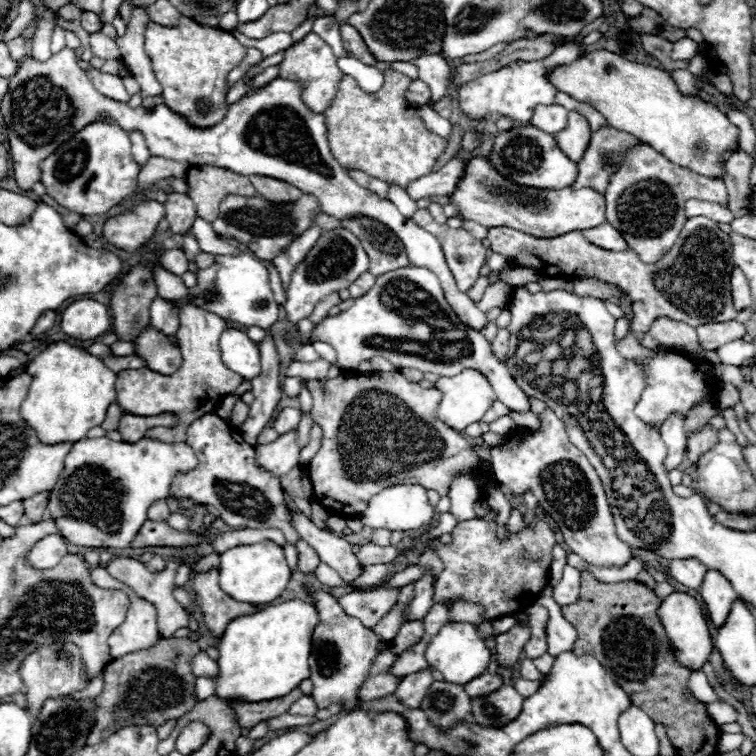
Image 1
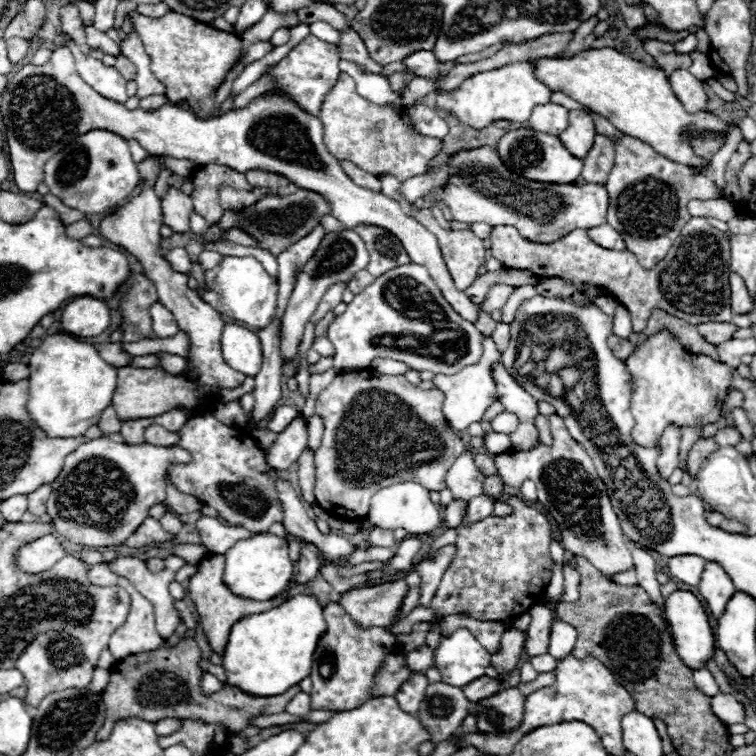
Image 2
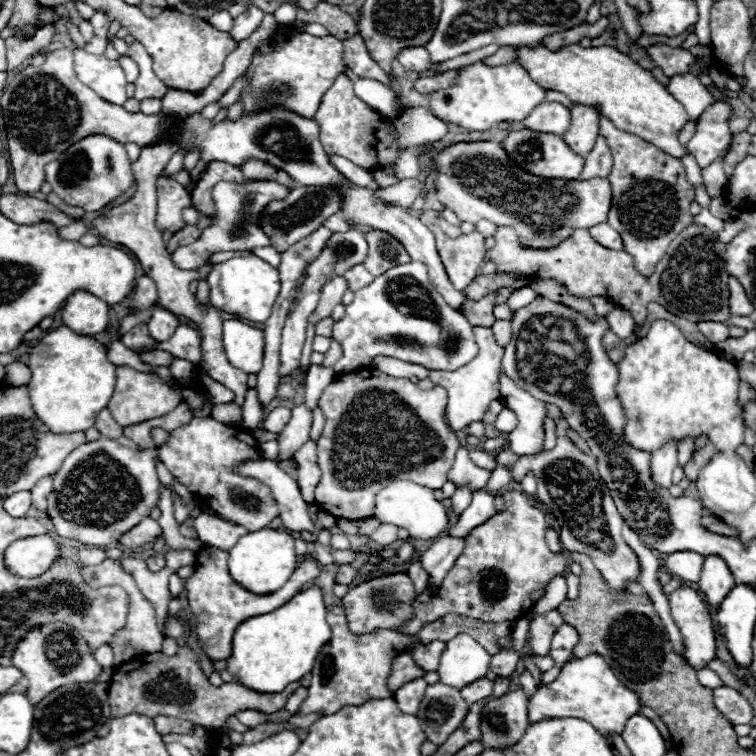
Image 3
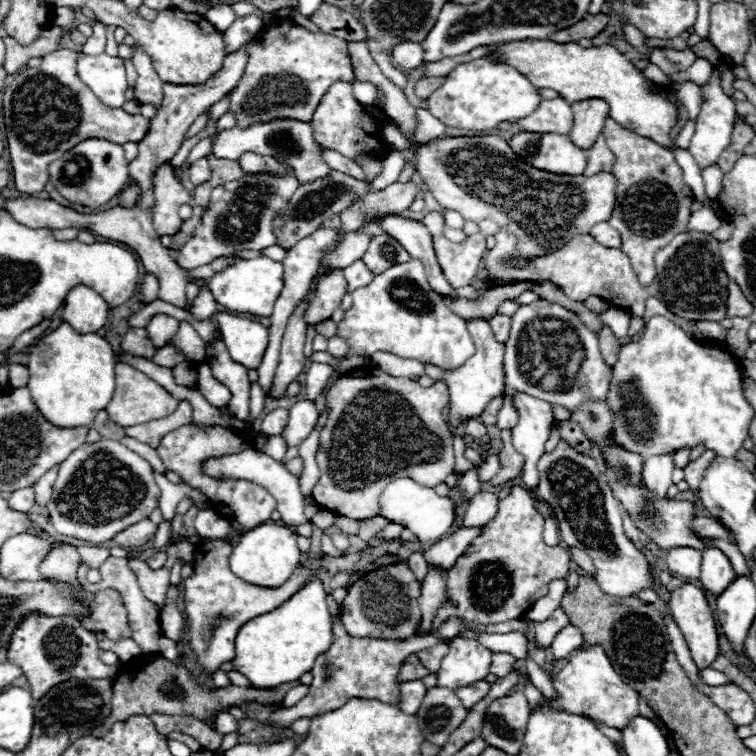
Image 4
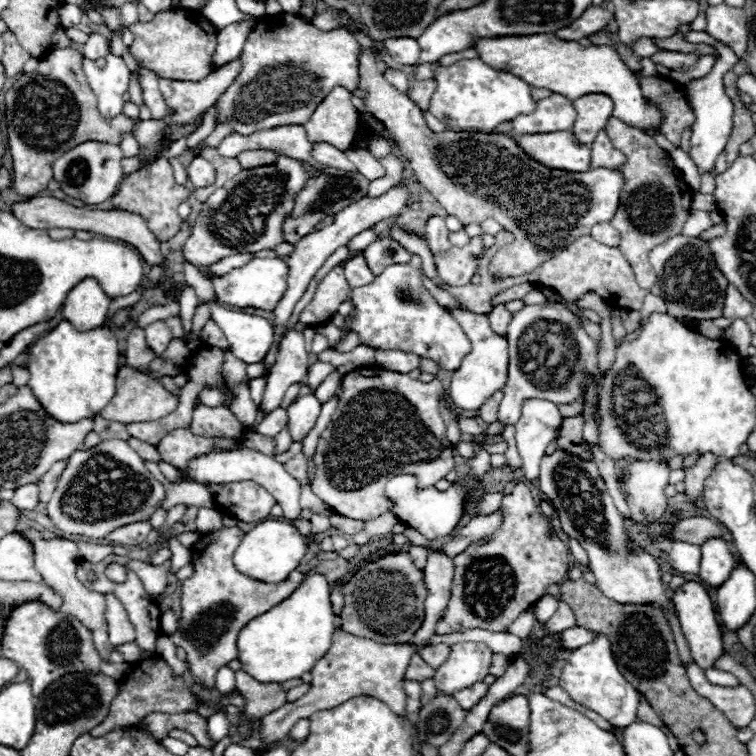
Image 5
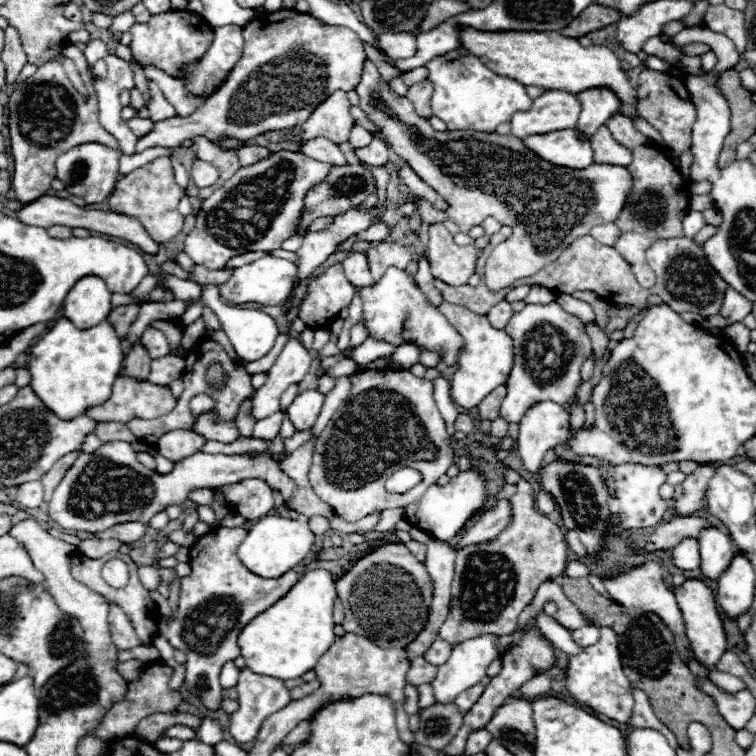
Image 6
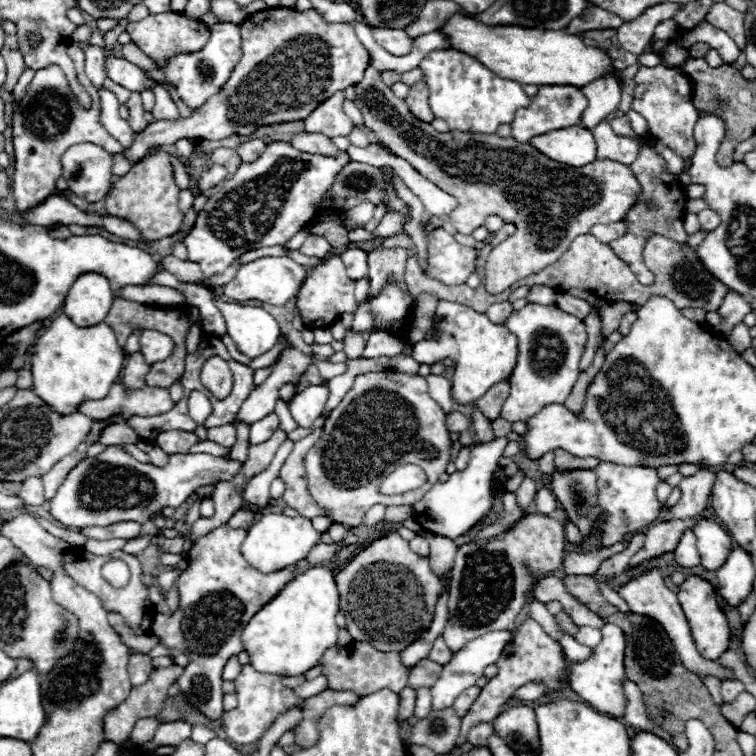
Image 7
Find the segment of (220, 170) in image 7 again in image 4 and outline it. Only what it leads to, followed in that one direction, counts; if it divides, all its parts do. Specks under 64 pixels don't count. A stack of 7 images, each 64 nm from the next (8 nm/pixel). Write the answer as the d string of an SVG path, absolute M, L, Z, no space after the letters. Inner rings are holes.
M200 158L196 160L190 168L188 168L188 178L194 186L200 186L204 182L208 182L212 178L212 170L210 170L210 164L206 158Z

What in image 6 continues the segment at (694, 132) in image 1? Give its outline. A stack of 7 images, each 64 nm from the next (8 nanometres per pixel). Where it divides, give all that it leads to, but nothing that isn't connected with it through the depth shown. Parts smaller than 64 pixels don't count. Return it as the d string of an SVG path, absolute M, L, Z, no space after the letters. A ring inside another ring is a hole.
M472 26L458 30L458 38L464 50L480 58L492 72L508 78L516 78L524 86L540 86L554 90L568 90L578 94L594 86L606 86L614 90L622 102L620 114L636 114L636 90L632 88L628 76L620 68L620 60L606 46L582 46L578 38L562 36L560 32L522 32L522 30L502 30L502 32L482 32Z

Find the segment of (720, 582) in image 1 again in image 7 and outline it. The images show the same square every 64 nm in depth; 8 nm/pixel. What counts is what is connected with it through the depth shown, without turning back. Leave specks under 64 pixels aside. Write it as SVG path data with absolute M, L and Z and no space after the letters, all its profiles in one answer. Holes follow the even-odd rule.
M698 516L694 526L696 528L692 528L692 530L698 538L698 552L702 558L702 566L706 570L720 568L724 558L732 550L730 534L720 524L716 524L714 520L704 518L704 516Z

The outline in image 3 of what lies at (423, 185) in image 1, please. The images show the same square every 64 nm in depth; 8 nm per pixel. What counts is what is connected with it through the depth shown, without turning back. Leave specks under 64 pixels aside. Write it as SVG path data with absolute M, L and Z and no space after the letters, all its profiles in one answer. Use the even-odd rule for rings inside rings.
M410 178L410 180L400 180L398 184L392 184L388 188L374 190L374 196L380 198L384 204L410 208L412 202L420 196L420 192L422 192L422 184L416 178Z

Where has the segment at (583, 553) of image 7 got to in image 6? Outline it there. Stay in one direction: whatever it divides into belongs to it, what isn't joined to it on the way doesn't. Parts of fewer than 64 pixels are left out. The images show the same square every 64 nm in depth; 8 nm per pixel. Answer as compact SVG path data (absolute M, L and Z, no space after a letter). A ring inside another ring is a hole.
M572 558L572 560L568 560L566 562L566 570L564 570L564 574L566 576L570 576L570 578L580 578L580 576L588 576L592 570L590 570L590 564L588 562L584 562L584 558L580 560L580 558Z

